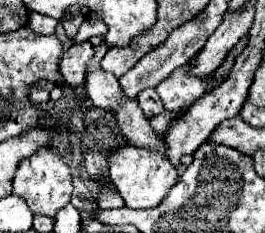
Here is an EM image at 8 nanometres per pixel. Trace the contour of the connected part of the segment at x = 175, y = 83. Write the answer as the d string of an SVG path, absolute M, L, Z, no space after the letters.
M192 62L174 70L174 74L158 86L158 96L164 104L164 108L182 110L186 106L192 106L198 96L204 96L206 92L210 92L210 76L190 78L190 74L188 74L190 66L192 66Z

